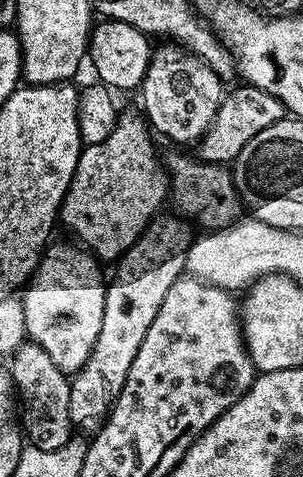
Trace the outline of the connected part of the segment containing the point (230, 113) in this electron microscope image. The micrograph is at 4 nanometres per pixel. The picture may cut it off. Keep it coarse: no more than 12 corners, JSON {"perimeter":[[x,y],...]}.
{"perimeter":[[258,87],[222,98],[196,144],[204,163],[232,164],[243,145],[286,118]]}

